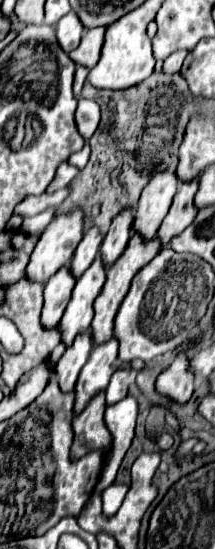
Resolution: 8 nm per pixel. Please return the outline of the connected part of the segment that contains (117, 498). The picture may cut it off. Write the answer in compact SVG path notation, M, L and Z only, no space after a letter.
M112 484L104 490L102 493L102 512L104 512L106 518L112 518L118 512L118 508L120 508L128 490L129 487L124 484Z

